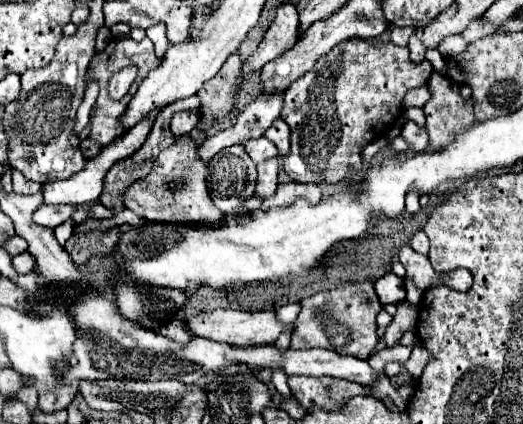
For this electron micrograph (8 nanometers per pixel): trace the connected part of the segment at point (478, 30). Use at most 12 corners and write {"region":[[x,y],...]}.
{"region":[[479,18],[461,36],[467,42],[493,34],[497,26],[483,26]]}

